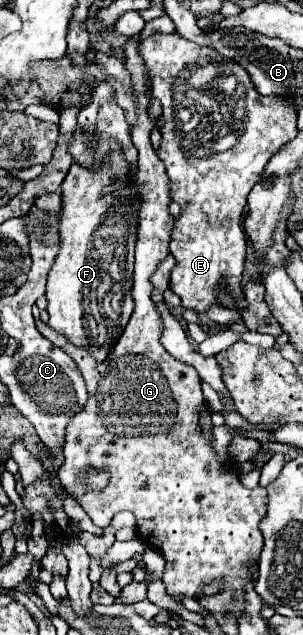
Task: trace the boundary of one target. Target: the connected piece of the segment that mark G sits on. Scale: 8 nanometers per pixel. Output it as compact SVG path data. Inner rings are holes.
M135 35L127 39L123 49L125 67L133 81L133 101L137 105L137 123L129 127L131 141L139 149L135 187L141 201L135 285L131 289L135 311L113 351L101 363L85 349L69 345L69 341L53 333L47 323L37 323L37 331L75 361L89 393L85 409L67 425L63 447L65 463L59 469L59 479L97 527L107 527L119 511L135 513L139 539L165 557L163 583L171 597L195 597L207 583L221 579L223 589L235 591L231 613L239 619L243 587L253 579L247 561L257 559L263 549L259 523L265 517L267 491L263 487L243 487L231 467L221 467L211 445L211 413L205 407L201 379L191 365L171 357L159 341L163 323L151 301L153 285L149 279L159 261L169 255L173 217L167 209L171 201L169 179L149 139L155 129L155 119L149 115L151 79L139 55L139 47L141 39ZM85 465L97 469L107 465L111 479L103 491L85 491L79 479Z

